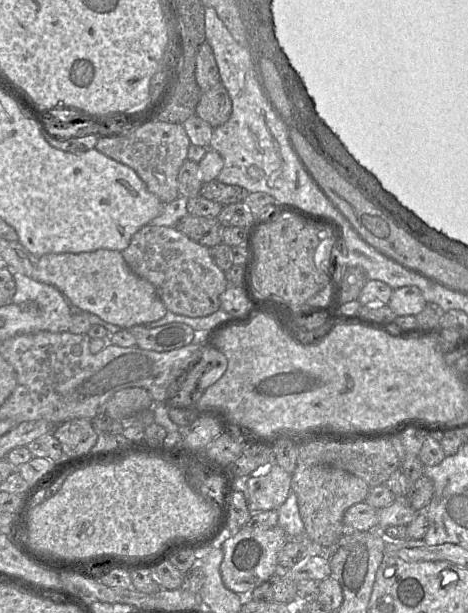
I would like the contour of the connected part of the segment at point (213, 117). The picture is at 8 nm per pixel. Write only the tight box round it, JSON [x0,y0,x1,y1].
[195,84,232,128]

